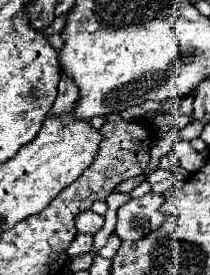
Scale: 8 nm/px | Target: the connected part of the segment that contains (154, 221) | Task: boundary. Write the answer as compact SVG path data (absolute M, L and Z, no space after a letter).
M153 191L141 199L129 199L125 205L117 209L115 233L121 239L135 241L155 231L163 223L163 215L159 213L161 203L163 203L163 195Z

